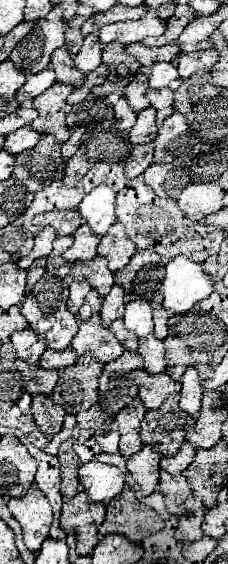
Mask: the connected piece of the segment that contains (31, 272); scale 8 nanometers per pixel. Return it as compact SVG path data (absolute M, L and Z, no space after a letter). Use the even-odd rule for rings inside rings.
M45 258L37 260L29 270L27 270L27 290L35 286L35 282L45 274Z

